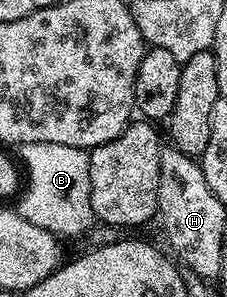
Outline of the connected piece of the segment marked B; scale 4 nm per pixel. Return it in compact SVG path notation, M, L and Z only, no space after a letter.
M47 141L20 144L19 151L19 163L23 168L23 190L16 200L16 211L31 221L31 225L47 229L58 237L83 234L95 223L91 209L89 151L84 147L55 145Z

